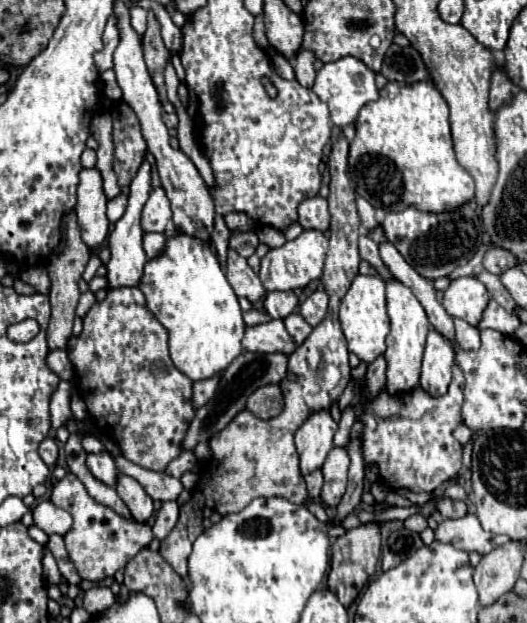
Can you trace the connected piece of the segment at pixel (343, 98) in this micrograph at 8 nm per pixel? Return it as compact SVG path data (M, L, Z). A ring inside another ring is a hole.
M344 56L334 62L328 62L322 66L322 70L316 74L316 82L312 90L318 94L322 102L328 104L330 108L330 120L338 128L348 128L350 124L356 122L358 112L364 104L378 100L378 88L376 88L376 72L370 70L362 60L354 56Z

